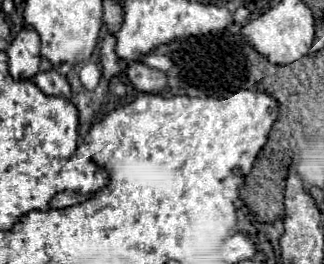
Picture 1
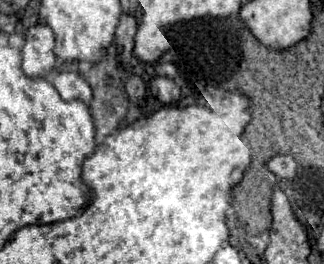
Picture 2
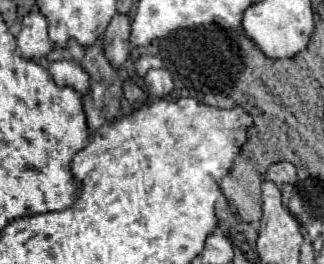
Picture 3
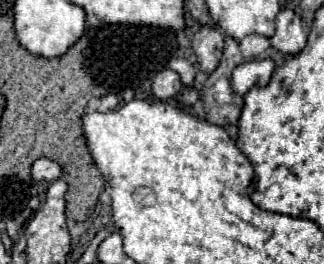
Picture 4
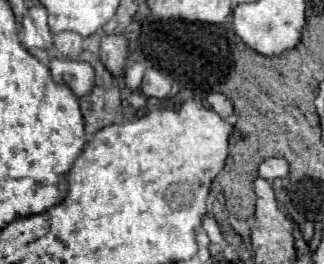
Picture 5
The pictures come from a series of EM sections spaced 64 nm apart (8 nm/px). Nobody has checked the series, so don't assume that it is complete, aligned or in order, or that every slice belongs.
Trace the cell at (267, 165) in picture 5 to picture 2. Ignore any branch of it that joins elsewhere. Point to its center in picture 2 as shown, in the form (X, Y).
(284, 167)

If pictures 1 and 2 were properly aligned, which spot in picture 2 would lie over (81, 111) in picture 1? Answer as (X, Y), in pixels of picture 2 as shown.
(101, 118)

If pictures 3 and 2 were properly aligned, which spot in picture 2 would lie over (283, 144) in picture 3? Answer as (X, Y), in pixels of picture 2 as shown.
(277, 134)

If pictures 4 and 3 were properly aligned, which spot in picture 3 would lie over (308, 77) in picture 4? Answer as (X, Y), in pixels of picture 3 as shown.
(15, 77)

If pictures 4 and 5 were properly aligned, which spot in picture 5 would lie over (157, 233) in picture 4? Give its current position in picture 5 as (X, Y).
(166, 233)

